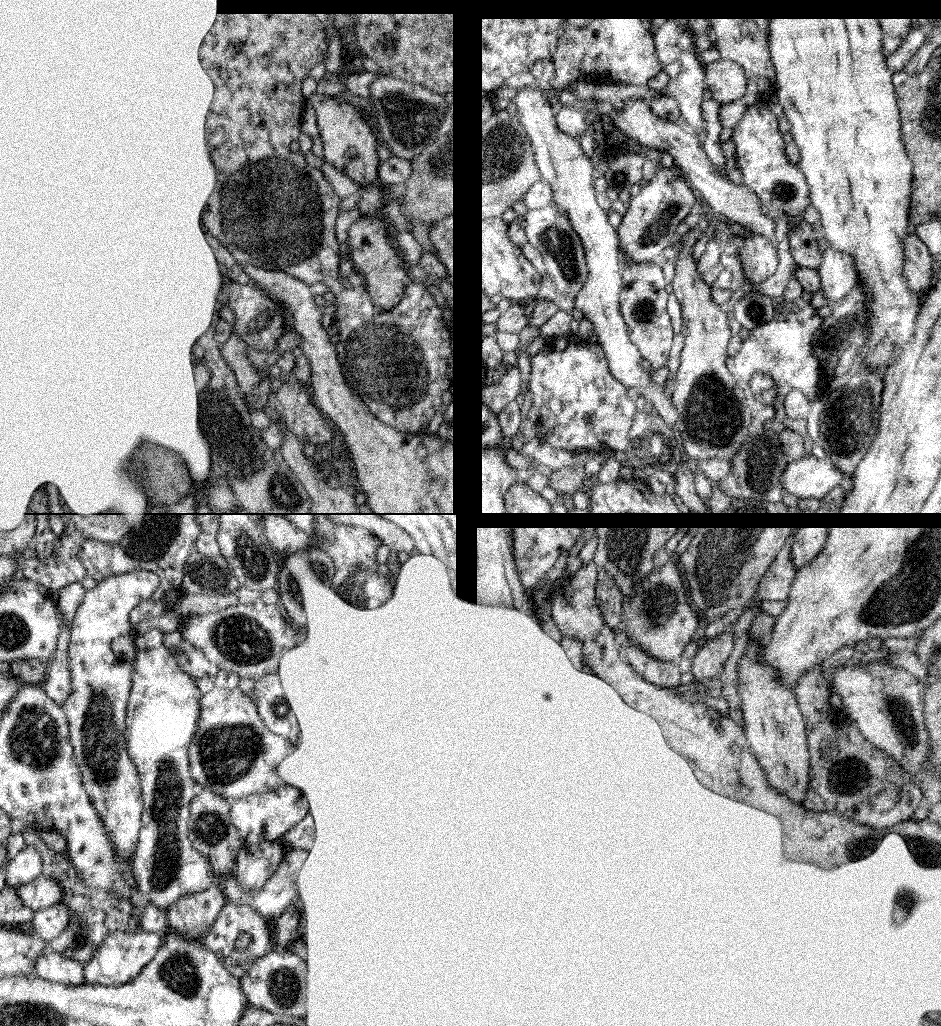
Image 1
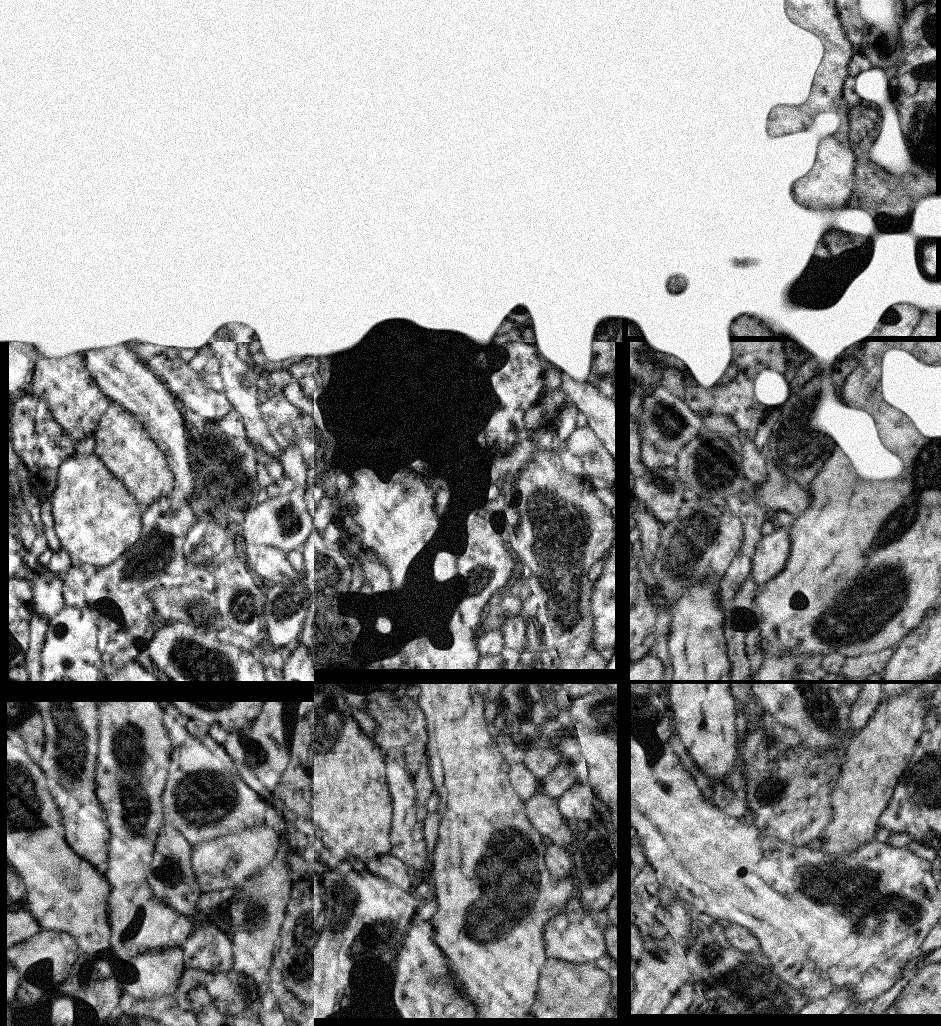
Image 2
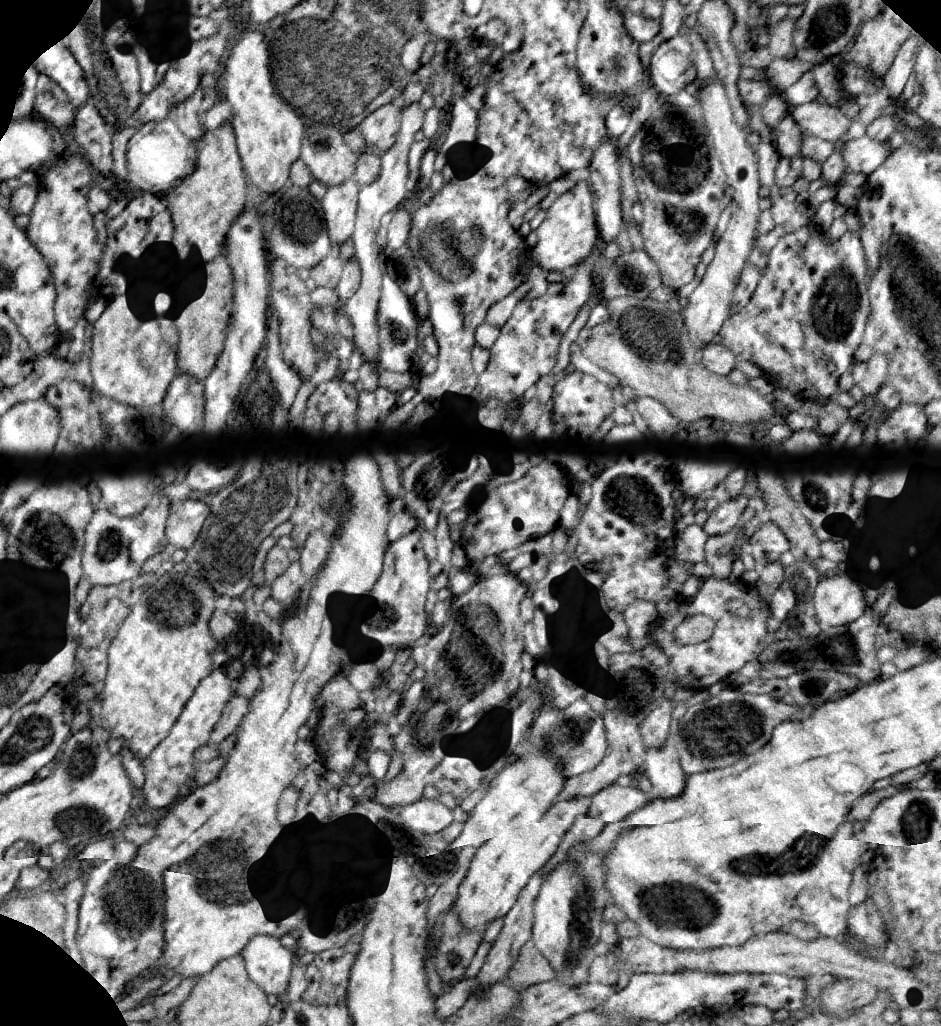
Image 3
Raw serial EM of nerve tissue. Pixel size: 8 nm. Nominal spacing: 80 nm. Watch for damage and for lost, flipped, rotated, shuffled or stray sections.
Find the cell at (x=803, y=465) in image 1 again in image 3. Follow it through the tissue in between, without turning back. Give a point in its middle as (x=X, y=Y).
(x=662, y=768)

